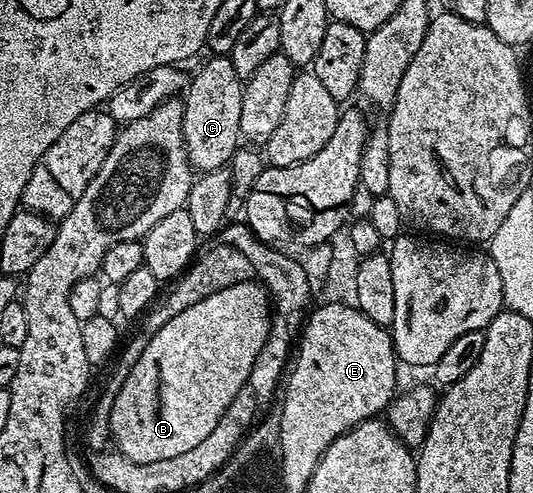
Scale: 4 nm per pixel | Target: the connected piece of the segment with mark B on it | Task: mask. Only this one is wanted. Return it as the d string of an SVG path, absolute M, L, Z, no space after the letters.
M252 279L233 283L221 291L213 291L213 295L205 295L205 299L201 299L201 303L194 303L170 319L169 323L165 324L165 327L157 331L156 334L148 336L146 338L147 346L141 354L141 359L137 360L137 363L129 371L129 377L125 379L124 386L116 395L115 402L111 407L110 440L113 442L114 448L118 449L120 453L124 453L129 459L133 459L135 465L157 463L161 459L173 459L185 451L193 451L193 447L197 447L197 443L205 440L213 431L213 427L217 427L221 415L225 415L225 411L234 406L237 395L247 384L249 371L253 371L253 363L257 363L257 355L261 355L261 347L265 347L265 339L271 330L272 320L273 302L268 294L267 286Z

